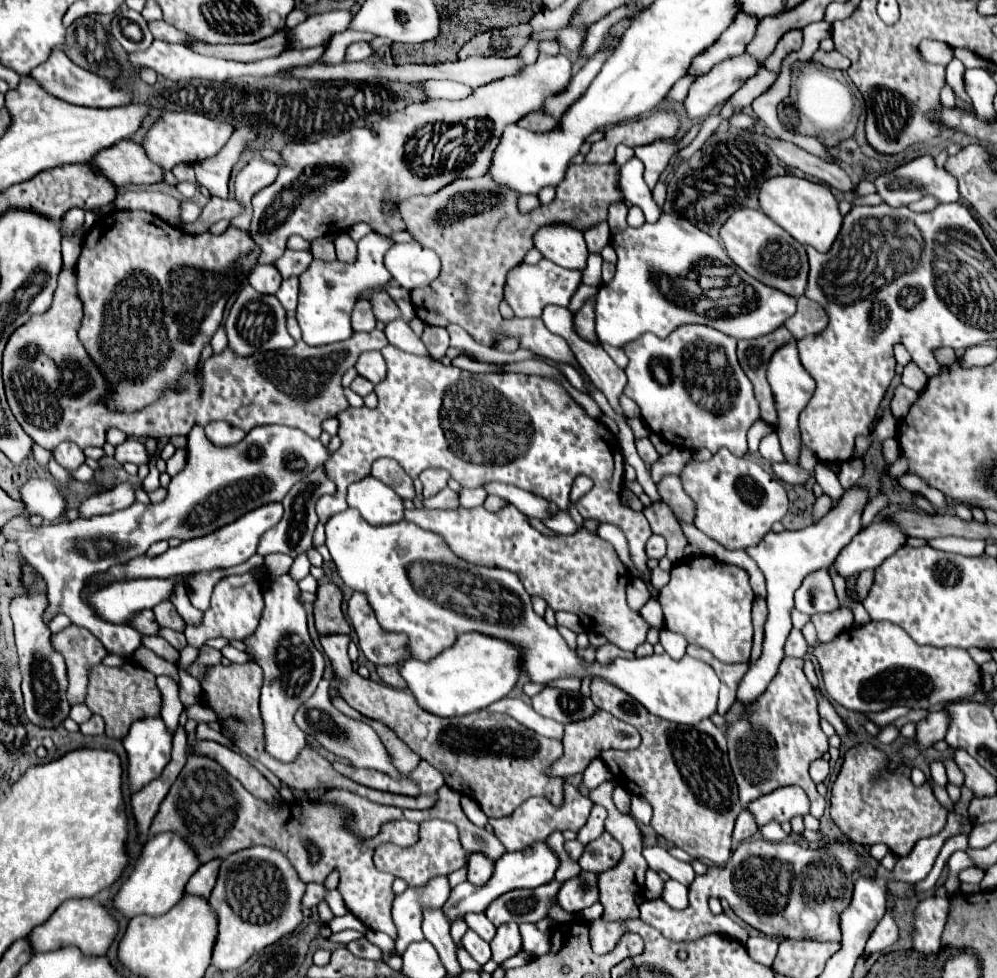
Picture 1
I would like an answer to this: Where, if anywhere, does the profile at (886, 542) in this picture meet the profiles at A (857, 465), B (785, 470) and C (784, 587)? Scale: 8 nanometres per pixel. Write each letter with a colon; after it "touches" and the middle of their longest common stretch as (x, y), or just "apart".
A: apart
B: apart
C: touches (846, 545)

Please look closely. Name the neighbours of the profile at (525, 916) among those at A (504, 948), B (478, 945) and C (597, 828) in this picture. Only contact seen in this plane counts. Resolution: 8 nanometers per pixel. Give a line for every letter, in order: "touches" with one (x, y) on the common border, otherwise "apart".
A: touches (508, 922)
B: apart
C: apart

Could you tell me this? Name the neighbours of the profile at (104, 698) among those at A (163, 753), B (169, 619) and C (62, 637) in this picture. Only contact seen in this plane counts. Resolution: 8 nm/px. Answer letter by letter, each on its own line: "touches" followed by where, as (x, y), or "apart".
A: touches (137, 720)
B: apart
C: touches (87, 680)

